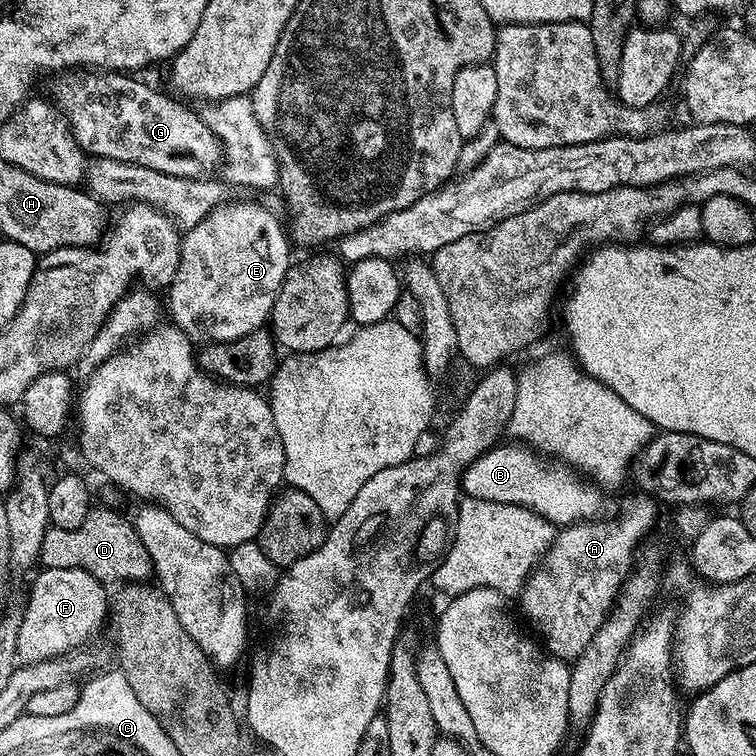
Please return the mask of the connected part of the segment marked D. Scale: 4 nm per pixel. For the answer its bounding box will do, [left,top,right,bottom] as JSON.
[39,506,153,586]

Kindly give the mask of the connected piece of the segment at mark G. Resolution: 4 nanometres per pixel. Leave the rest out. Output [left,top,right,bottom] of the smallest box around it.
[50,70,222,180]

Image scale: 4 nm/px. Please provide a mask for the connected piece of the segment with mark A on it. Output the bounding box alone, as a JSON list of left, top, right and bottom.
[518,494,657,661]

